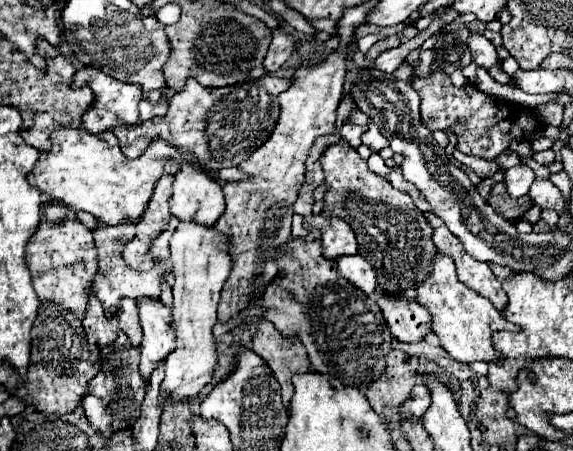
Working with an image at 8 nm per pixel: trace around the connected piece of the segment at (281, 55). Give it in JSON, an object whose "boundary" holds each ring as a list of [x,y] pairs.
{"boundary":[[[284,28],[274,30],[272,32],[272,44],[270,44],[268,54],[264,58],[264,70],[268,74],[276,72],[288,60],[288,56],[294,52],[294,48],[296,48],[296,40]]]}

